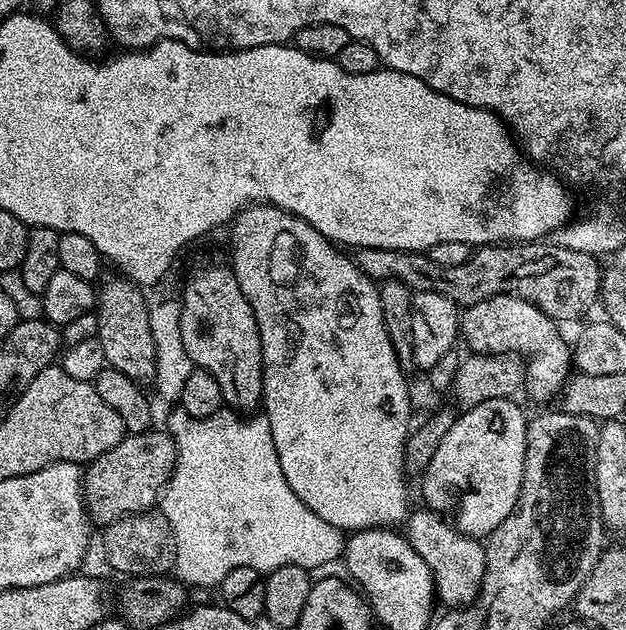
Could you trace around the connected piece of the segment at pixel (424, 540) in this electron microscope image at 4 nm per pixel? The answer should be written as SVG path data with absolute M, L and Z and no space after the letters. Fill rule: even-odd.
M430 509L412 510L405 520L405 538L409 545L429 565L435 576L435 594L438 602L447 609L468 607L479 596L485 575L485 547L480 540L463 535L442 514ZM444 603L444 604L443 604Z

